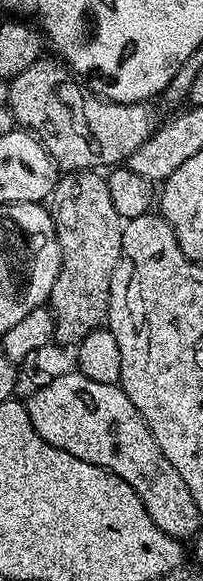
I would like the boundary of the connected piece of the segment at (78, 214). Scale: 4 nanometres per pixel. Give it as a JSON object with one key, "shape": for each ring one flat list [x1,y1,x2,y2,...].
{"shape":[[95,170,60,175,49,197,49,211,55,223,55,233,61,250,61,266,57,274,57,282,53,282,49,301,55,322,54,339,75,346,106,321,111,279,113,270,117,266,117,258,121,254,121,234,125,221,117,214,117,206,113,206,113,198,109,198,106,175]]}

